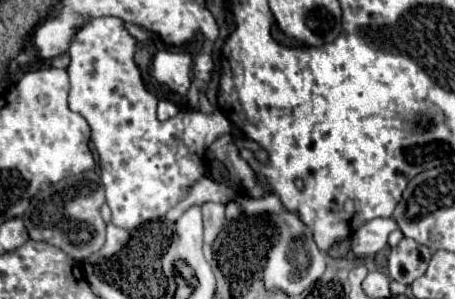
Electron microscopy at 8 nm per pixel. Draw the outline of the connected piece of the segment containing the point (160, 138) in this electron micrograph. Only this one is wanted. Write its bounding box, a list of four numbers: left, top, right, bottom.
[67,17,231,229]

